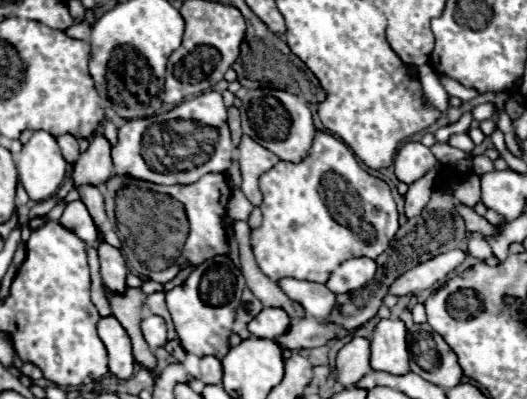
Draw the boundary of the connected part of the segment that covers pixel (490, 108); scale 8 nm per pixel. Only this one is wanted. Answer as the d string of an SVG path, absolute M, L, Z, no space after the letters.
M484 102L484 104L480 104L480 106L476 106L476 108L472 110L472 114L474 114L474 118L476 118L478 122L482 122L482 120L486 120L486 118L492 118L494 112L496 112L496 106L490 104L490 102Z

